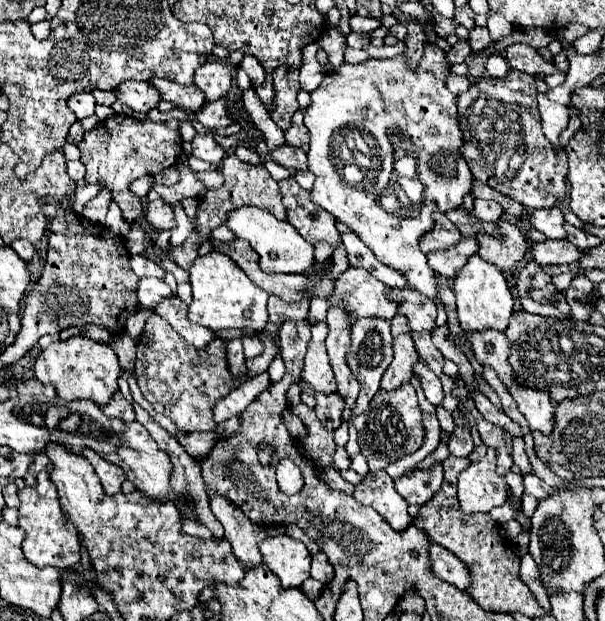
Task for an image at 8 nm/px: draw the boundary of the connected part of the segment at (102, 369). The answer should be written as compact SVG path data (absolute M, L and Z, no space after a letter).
M76 335L42 349L34 363L34 377L42 383L52 383L56 387L58 397L66 401L90 399L94 403L106 405L118 389L116 381L120 377L120 363L108 343L98 343L90 337Z

